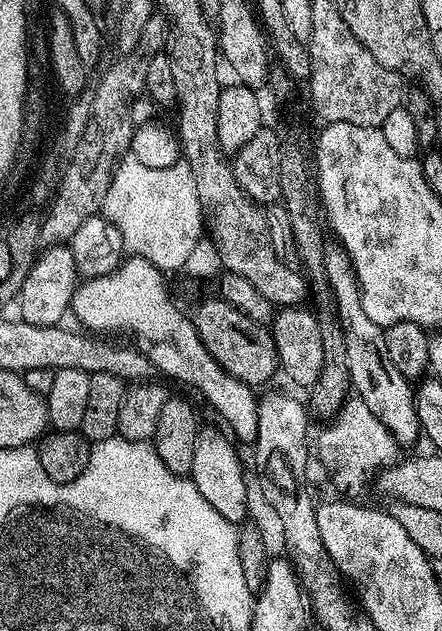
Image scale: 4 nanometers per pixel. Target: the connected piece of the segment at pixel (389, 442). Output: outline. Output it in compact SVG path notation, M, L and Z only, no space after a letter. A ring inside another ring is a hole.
M350 397L340 407L339 413L327 424L328 427L314 439L314 455L320 458L322 466L328 470L332 483L348 497L360 497L364 491L364 471L379 472L397 462L398 444L386 425L359 397ZM348 494L348 495L347 495Z

